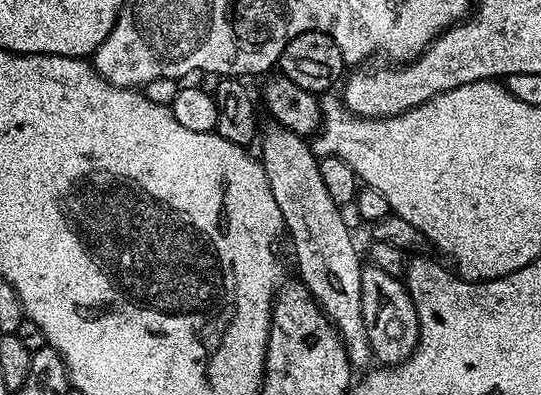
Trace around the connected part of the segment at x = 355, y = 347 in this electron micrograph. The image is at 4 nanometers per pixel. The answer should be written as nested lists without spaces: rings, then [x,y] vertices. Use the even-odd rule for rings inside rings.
[[[274,122],[268,123],[268,125],[267,133],[265,133],[265,128],[261,136],[261,144],[263,140],[263,156],[261,155],[261,163],[265,170],[265,174],[269,178],[269,190],[273,194],[273,199],[276,200],[277,206],[281,206],[281,218],[283,219],[286,235],[288,237],[291,235],[291,240],[295,243],[295,264],[299,267],[298,279],[307,287],[309,294],[319,303],[319,309],[327,315],[333,327],[339,332],[339,337],[343,340],[344,350],[347,352],[347,356],[351,360],[352,365],[359,366],[359,364],[372,363],[373,357],[371,354],[371,347],[369,346],[369,338],[367,337],[365,322],[361,314],[361,274],[363,273],[365,264],[364,261],[359,261],[359,252],[355,249],[355,240],[351,237],[351,228],[347,225],[346,218],[343,217],[344,209],[337,202],[333,202],[333,198],[329,195],[329,190],[325,190],[325,181],[321,179],[321,170],[319,169],[319,160],[315,153],[311,151],[310,143],[308,143],[304,137],[293,134],[284,128],[280,128],[279,125]]]

